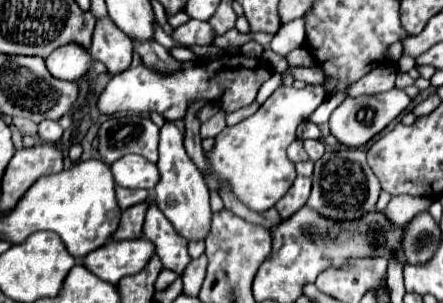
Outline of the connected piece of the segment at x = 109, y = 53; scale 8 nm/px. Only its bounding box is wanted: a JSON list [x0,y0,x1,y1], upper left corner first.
[90,17,132,75]

